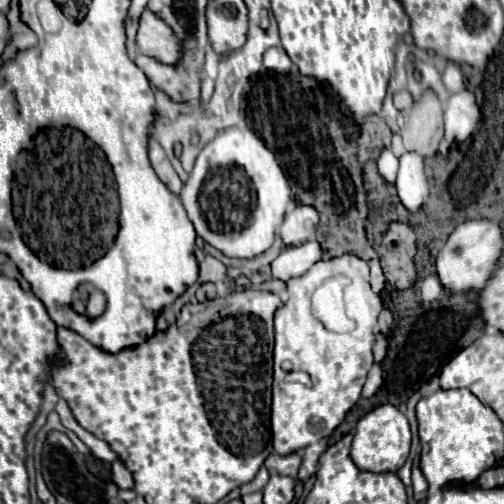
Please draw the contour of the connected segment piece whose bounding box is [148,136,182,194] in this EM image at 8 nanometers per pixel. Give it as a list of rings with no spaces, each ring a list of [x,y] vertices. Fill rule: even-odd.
[[[150,136],[148,138],[148,158],[150,158],[150,162],[152,162],[152,168],[156,170],[156,174],[158,174],[158,178],[174,192],[174,194],[180,194],[180,188],[182,188],[182,182],[180,182],[180,178],[178,178],[178,174],[174,172],[174,168],[172,168],[172,164],[170,164],[170,160],[166,158],[166,154],[164,154],[164,150],[162,150],[162,146]]]

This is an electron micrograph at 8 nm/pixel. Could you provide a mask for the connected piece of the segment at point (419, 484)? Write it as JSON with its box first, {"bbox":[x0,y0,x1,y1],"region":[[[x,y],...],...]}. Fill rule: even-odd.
{"bbox":[412,458,428,500],"region":[[[418,458],[414,460],[412,466],[412,488],[414,488],[414,498],[416,500],[424,500],[426,498],[426,490],[428,490],[428,482],[424,480],[420,468],[418,468]]]}

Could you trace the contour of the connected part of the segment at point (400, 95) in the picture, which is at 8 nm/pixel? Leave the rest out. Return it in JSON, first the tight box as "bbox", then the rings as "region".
{"bbox":[394,90,414,110],"region":[[[406,90],[394,94],[394,106],[396,106],[398,110],[408,110],[412,104],[414,104],[414,100],[412,100],[412,96],[410,96]]]}

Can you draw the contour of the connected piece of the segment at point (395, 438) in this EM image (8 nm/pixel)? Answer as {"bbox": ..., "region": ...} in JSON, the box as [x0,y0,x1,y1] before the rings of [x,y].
{"bbox":[350,404,410,472],"region":[[[382,404],[358,420],[350,456],[360,470],[396,472],[398,468],[404,466],[408,452],[410,452],[410,426],[406,416],[396,406]]]}

